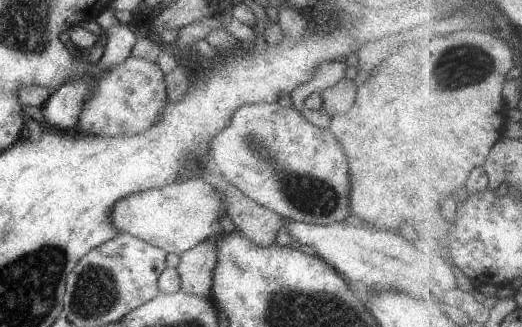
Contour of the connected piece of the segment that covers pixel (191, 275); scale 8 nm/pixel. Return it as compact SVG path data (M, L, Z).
M213 237L199 242L178 256L180 260L176 270L180 277L180 290L210 299L212 269L216 262Z

